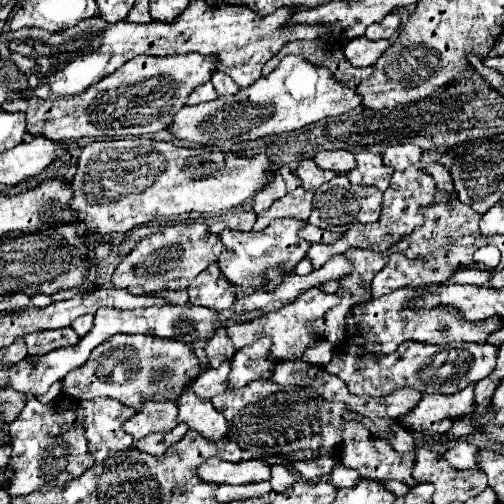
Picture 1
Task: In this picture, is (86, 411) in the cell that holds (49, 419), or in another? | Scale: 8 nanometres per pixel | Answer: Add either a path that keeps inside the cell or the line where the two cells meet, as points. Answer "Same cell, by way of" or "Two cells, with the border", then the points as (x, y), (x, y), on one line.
Two cells, with the border (76, 402), (76, 425), (81, 425), (85, 429), (85, 438), (88, 442), (88, 451), (89, 454), (93, 456), (96, 463)

